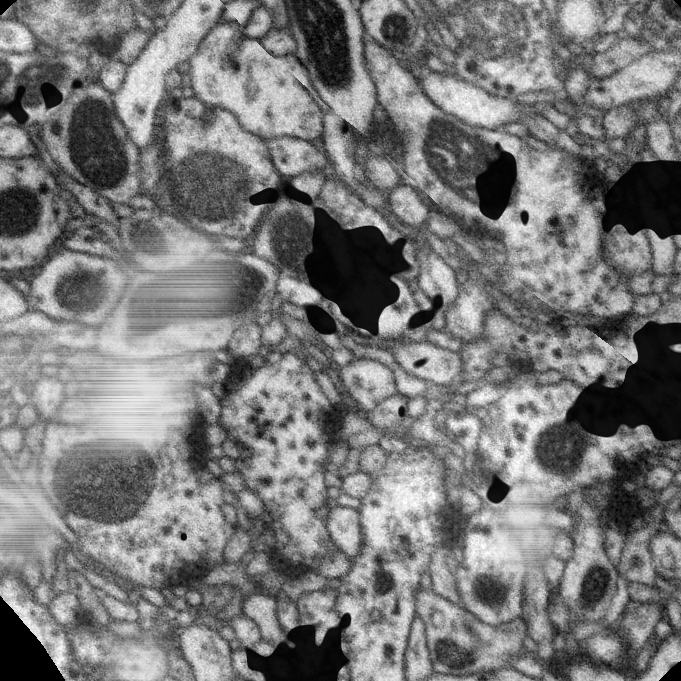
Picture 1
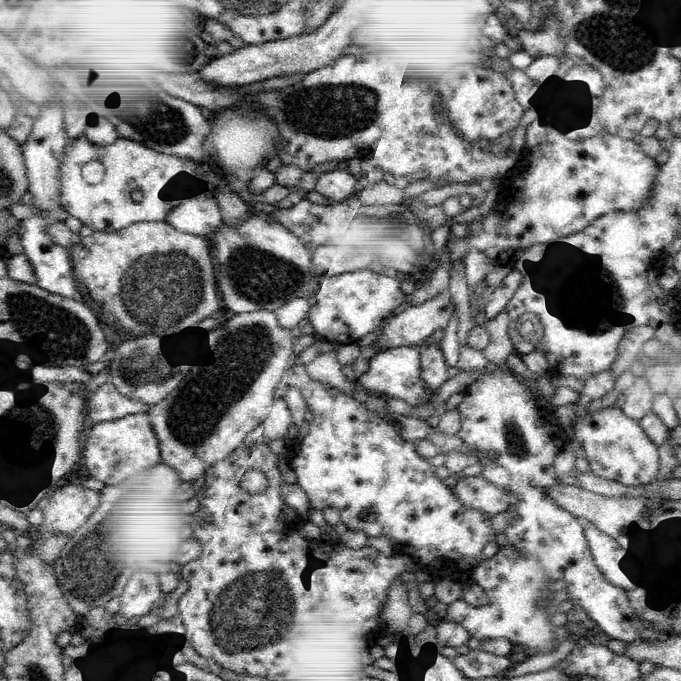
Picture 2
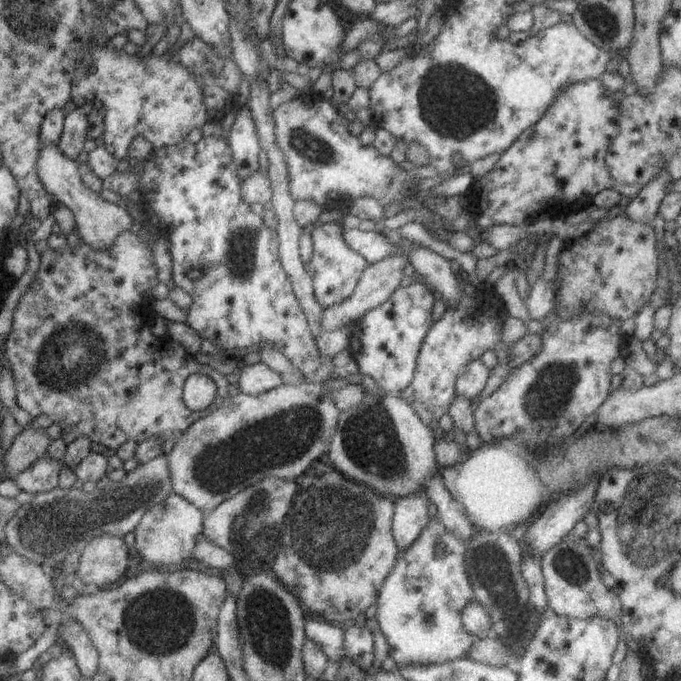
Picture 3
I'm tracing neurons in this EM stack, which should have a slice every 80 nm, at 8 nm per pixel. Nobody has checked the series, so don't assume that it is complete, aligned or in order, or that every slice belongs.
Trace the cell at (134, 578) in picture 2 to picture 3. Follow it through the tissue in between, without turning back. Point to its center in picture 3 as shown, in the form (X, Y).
(43, 476)

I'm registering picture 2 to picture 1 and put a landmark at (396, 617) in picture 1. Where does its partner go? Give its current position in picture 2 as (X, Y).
(565, 534)

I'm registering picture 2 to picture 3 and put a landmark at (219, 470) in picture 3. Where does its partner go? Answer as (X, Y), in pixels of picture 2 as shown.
(191, 413)

